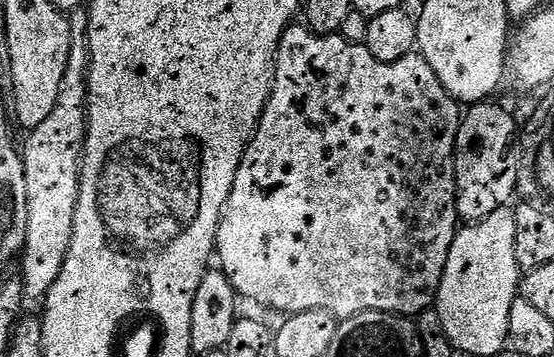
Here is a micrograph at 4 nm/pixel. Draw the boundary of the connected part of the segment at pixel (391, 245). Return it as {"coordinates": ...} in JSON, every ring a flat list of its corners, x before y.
{"coordinates":[[293,24,284,31,280,47,276,53,276,81,272,84,272,96,268,100,268,107,264,109,264,115,260,117,255,135,244,155,244,163,240,165,238,176,234,180,234,188,228,197,228,204,224,208,224,221,220,224,220,231,216,237,216,254,218,262,220,258,219,269,230,280,230,284,236,290,241,299,249,298,252,302,257,302,260,306,269,306,272,310,281,310,284,316,293,316,296,314,310,313,312,311,324,311,332,314,337,320,344,318,356,318,359,314,376,316,412,316,408,314,423,315,431,311,437,305,438,295,441,286,444,284,444,269,448,267,448,259,452,257,452,248,456,244,458,233,458,215,457,215,457,193,458,193,458,143,460,127,462,123,462,106,452,98,450,92,443,87,438,76,435,75,433,68,427,63,427,60,419,52,413,52,408,57,397,62,383,63,378,60,368,50,367,45,360,44,355,46,352,42,347,42,344,36,324,37,316,34,309,28,302,27,299,24]]}

